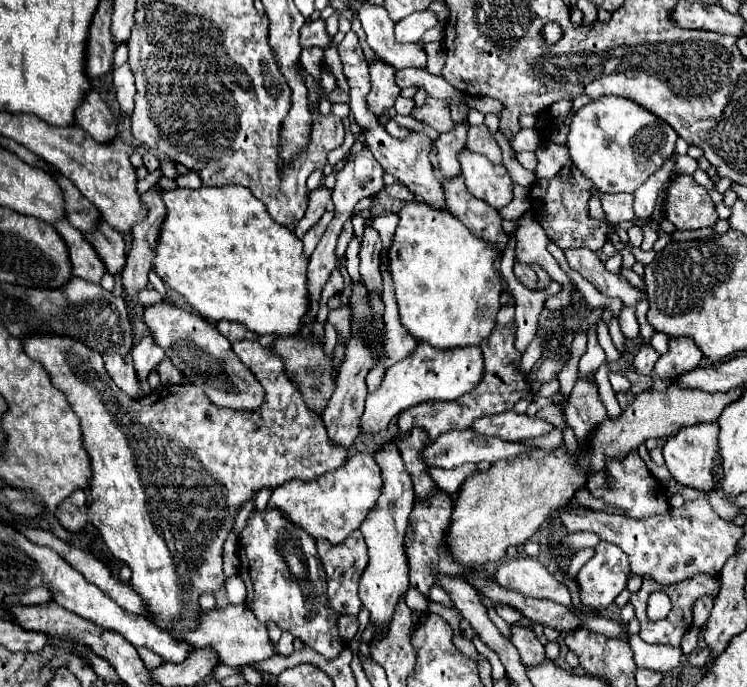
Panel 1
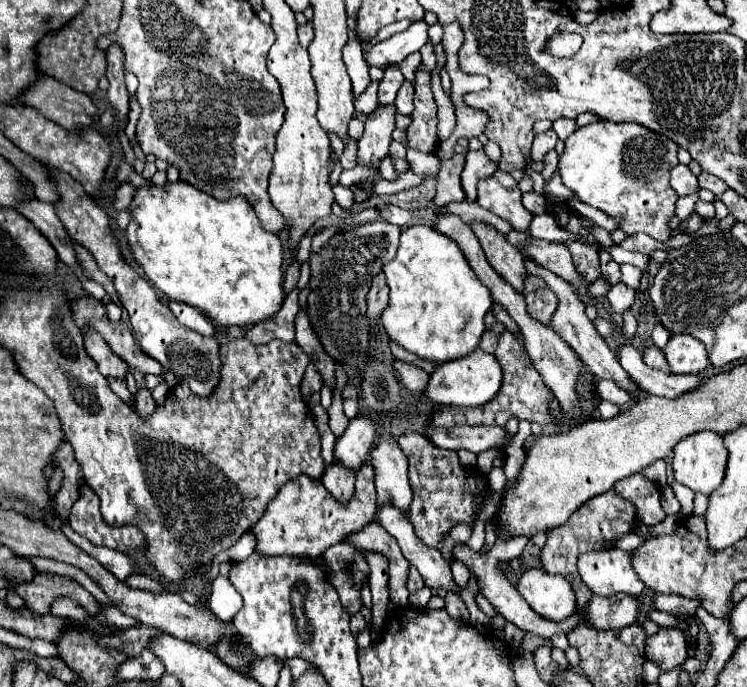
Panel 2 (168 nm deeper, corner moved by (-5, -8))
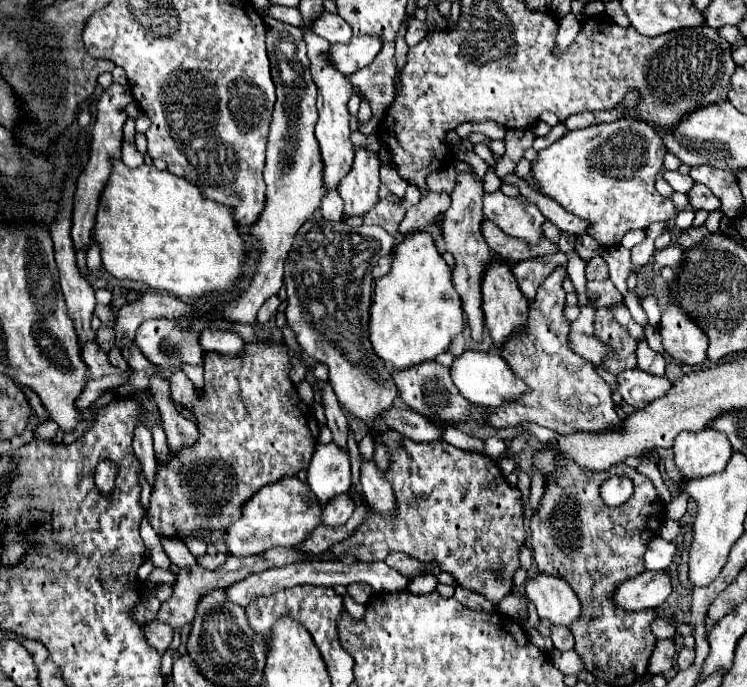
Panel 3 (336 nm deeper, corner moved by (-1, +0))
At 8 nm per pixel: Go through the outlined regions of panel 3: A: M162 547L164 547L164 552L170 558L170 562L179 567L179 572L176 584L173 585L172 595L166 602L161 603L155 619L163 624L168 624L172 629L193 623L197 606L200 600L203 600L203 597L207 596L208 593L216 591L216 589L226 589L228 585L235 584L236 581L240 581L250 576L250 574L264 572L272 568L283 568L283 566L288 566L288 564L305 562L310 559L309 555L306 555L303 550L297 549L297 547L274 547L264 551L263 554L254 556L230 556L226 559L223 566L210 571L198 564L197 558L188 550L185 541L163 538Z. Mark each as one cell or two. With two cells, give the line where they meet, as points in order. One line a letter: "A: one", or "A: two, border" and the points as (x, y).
A: one

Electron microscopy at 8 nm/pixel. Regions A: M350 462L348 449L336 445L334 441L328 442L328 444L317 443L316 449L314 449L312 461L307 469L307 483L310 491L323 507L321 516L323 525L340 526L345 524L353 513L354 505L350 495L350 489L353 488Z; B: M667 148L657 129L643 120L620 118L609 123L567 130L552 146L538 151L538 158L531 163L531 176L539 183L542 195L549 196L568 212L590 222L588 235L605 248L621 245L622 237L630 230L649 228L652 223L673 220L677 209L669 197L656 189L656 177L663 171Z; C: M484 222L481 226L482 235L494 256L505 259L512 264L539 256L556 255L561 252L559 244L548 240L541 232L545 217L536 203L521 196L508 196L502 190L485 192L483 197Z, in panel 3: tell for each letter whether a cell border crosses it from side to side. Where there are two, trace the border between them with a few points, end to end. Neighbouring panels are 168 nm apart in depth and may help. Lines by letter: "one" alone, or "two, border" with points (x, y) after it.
A: two, border (349, 492), (342, 491), (334, 495), (325, 504), (325, 507)
B: one
C: two, border (485, 219), (489, 219), (509, 235), (520, 237), (530, 244), (535, 243), (543, 235)

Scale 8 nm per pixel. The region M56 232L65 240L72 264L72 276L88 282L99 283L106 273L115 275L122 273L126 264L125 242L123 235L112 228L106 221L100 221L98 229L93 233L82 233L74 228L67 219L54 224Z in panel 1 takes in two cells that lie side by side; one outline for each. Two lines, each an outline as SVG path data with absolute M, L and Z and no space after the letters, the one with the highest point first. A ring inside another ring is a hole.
M67 219L55 223L54 228L67 244L72 276L88 282L101 282L101 278L106 274L106 268L95 248L86 240L84 233L74 228Z
M100 221L98 229L93 233L84 233L100 260L102 260L106 273L115 275L122 273L126 264L125 242L123 235L112 228L106 221Z

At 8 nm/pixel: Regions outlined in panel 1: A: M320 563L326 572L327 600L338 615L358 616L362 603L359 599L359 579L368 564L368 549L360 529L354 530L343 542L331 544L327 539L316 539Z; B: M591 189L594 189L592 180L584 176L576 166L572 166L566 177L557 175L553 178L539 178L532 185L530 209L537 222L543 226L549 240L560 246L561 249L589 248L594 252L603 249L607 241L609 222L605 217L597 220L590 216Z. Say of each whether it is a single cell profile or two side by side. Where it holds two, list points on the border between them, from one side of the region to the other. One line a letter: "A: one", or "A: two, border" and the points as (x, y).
A: one
B: one

